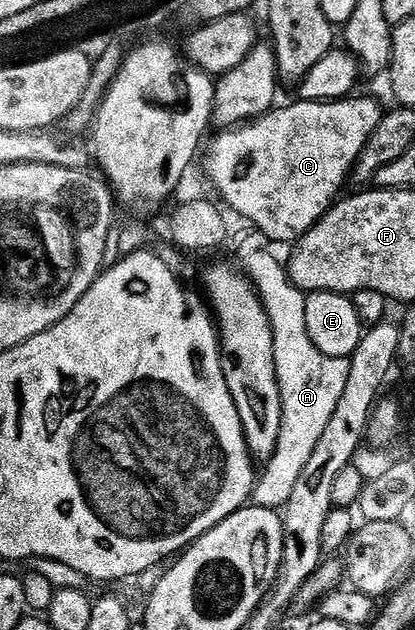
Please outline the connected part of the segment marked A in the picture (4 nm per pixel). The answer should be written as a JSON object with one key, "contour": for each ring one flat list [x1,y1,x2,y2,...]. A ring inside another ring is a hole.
{"contour":[[254,251,247,255,242,262,246,275,254,283,254,287,262,300,262,305,269,316,270,326,273,329,273,357,276,363,277,382,280,383,281,393,281,429,277,440,276,451,265,462,266,469,259,476,254,490,251,493,251,504,262,509,279,510,285,508,289,501,302,471,312,459,312,452,316,451,316,445,320,441,324,431,328,427,328,421,332,419,332,413,336,411,336,405,340,403,340,395,344,395,344,383,348,383,350,371,349,360,345,357,329,357,311,341,305,322,305,308,307,307,307,294,295,287,290,281,289,270,270,253,266,251]]}

